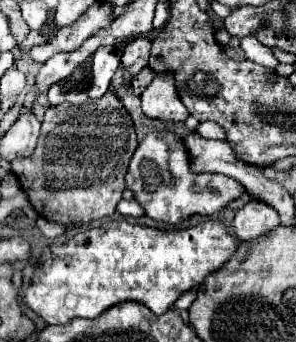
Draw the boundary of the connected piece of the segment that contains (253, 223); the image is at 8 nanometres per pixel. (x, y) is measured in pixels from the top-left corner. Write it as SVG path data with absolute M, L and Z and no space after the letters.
M250 200L234 218L234 234L240 240L254 240L266 232L270 232L274 226L280 224L278 212L274 208Z

